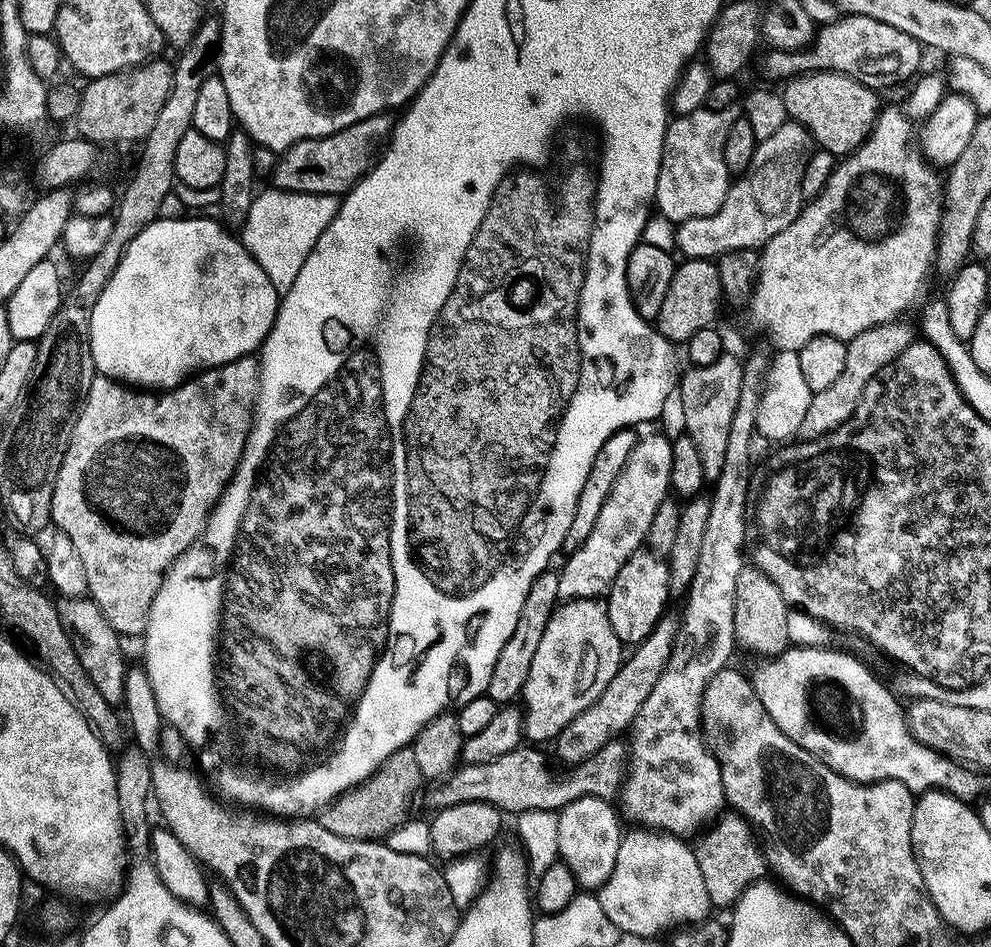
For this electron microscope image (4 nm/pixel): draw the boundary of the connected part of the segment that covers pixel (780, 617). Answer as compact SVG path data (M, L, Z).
M745 566L738 577L738 594L734 598L734 630L736 643L741 649L753 652L760 658L775 658L787 652L792 640L792 628L788 625L790 606L782 598L782 590L755 566Z

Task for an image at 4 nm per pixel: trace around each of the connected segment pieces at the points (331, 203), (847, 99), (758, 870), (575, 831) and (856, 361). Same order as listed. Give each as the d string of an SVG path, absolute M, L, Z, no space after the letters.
M283 190L262 191L255 197L249 220L242 229L242 243L266 270L266 278L275 286L277 292L286 294L298 282L302 266L310 258L314 246L326 234L330 222L340 212L341 201L335 196L307 196L306 193L292 193Z
M813 72L807 76L797 76L795 80L787 81L783 85L782 95L789 117L803 128L807 128L813 141L823 151L837 158L851 156L868 141L882 111L882 103L880 104L879 98L876 97L879 96L877 89L867 88L862 82L837 72Z
M739 814L728 815L721 815L694 844L698 867L706 881L706 894L710 894L710 902L716 910L731 909L743 898L744 891L761 883L770 872L764 849L758 843L752 825Z
M587 796L561 809L559 815L559 859L571 870L583 891L599 891L609 881L610 875L614 874L624 837L623 823L615 805L611 801Z
M893 322L883 324L880 328L872 328L847 345L846 368L838 382L834 383L832 389L812 397L812 405L799 433L804 440L816 440L819 436L825 436L842 427L858 410L862 394L866 394L866 386L877 380L880 372L894 363L910 345L917 343L917 329L915 332L910 325L904 323L908 322Z

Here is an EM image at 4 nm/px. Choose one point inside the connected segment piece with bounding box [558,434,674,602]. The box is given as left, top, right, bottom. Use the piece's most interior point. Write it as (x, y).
(623, 526)

